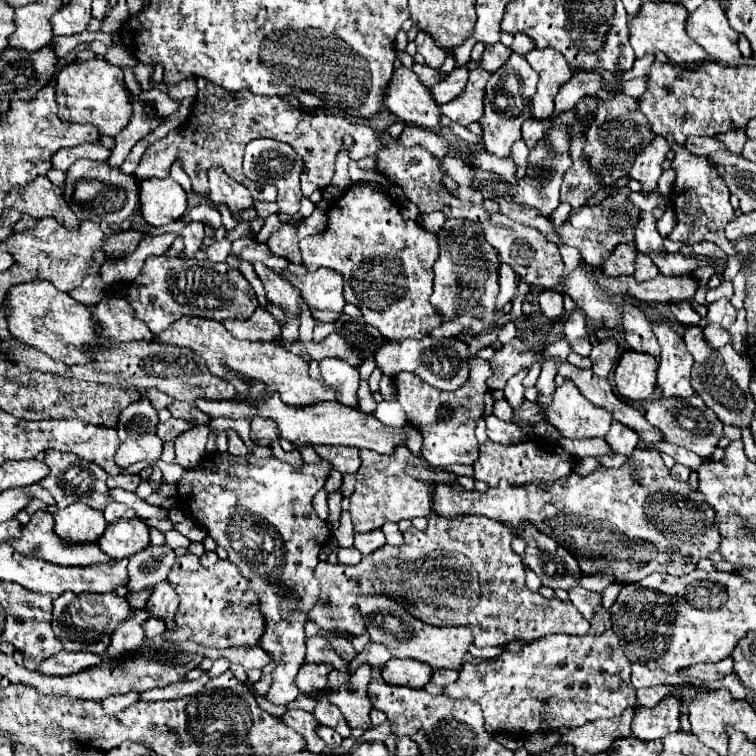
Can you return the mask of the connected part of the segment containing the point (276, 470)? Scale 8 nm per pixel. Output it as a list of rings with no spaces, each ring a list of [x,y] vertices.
[[[230,452],[206,454],[204,460],[188,470],[178,482],[178,500],[184,502],[184,494],[188,494],[188,510],[190,516],[206,526],[208,534],[228,552],[228,560],[236,564],[244,578],[248,578],[250,586],[260,598],[260,610],[266,616],[266,634],[260,640],[260,646],[272,656],[276,668],[272,672],[272,686],[266,694],[266,700],[272,704],[290,704],[300,694],[294,678],[304,664],[304,624],[306,614],[318,602],[320,586],[314,578],[314,566],[318,564],[318,552],[330,540],[330,528],[322,522],[312,510],[314,494],[324,486],[332,464],[322,460],[320,464],[304,464],[302,470],[294,470],[290,464],[270,458],[256,458],[252,454],[232,456]]]

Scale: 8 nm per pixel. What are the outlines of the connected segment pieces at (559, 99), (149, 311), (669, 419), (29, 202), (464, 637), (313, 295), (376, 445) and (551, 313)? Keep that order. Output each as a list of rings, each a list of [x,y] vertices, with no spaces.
[[[579,72],[560,88],[555,98],[555,111],[547,118],[547,122],[551,123],[561,112],[573,109],[585,94],[595,95],[603,100],[612,96],[601,87],[601,77],[597,73]]]
[[[166,254],[158,258],[156,256],[148,258],[142,272],[136,276],[132,284],[124,286],[122,294],[126,296],[130,306],[134,306],[134,316],[142,320],[154,334],[160,334],[162,330],[166,330],[180,316],[200,316],[200,318],[210,318],[210,320],[250,318],[250,314],[254,314],[254,310],[258,308],[256,294],[246,282],[246,278],[238,270],[230,268],[228,264],[224,262],[214,264],[210,260],[194,260],[194,258],[170,258]]]
[[[694,394],[686,400],[682,398],[658,398],[646,406],[646,420],[660,428],[664,434],[664,440],[676,446],[684,446],[690,452],[710,458],[712,452],[718,446],[718,416],[704,404],[704,400]]]
[[[46,176],[36,178],[32,184],[28,184],[24,190],[24,196],[20,196],[18,192],[8,194],[6,202],[10,202],[12,208],[18,208],[18,212],[28,214],[32,218],[50,216],[56,222],[62,222],[62,226],[66,228],[80,226],[80,220],[74,216],[66,200],[62,198],[62,190],[54,186]]]
[[[370,596],[358,598],[358,612],[366,622],[366,632],[370,634],[370,642],[384,644],[394,658],[412,658],[424,664],[430,664],[434,670],[450,668],[460,670],[464,654],[472,644],[472,634],[468,628],[438,628],[420,622],[406,608],[402,608],[396,600],[386,596]]]
[[[286,268],[282,273],[293,286],[302,292],[302,298],[310,308],[342,312],[346,304],[342,296],[344,280],[338,272],[330,268],[318,268],[314,272],[297,276]]]
[[[268,394],[266,402],[254,404],[260,418],[270,418],[278,424],[280,436],[292,444],[298,446],[314,446],[314,444],[342,444],[342,446],[354,446],[354,448],[368,448],[378,454],[392,454],[396,446],[404,446],[408,436],[400,428],[384,426],[374,414],[366,414],[354,408],[348,408],[340,402],[320,402],[314,406],[286,406],[278,394]]]
[[[540,292],[538,294],[538,304],[540,304],[540,312],[550,318],[550,320],[558,320],[564,314],[564,306],[562,306],[562,294],[556,292]]]

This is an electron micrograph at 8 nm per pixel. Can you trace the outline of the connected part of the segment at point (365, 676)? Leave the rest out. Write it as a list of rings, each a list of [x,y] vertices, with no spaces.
[[[360,666],[346,684],[342,684],[336,690],[326,688],[322,690],[322,694],[312,694],[312,698],[314,700],[326,698],[330,704],[338,706],[344,718],[348,720],[350,728],[368,730],[370,728],[368,706],[372,706],[372,702],[368,698],[366,686],[370,684],[370,680],[372,680],[372,670],[368,666]]]

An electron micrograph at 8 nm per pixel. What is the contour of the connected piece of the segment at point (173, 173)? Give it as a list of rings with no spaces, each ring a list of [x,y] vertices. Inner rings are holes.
[[[176,160],[170,170],[170,177],[182,186],[187,195],[194,193],[191,185],[191,180],[188,178],[184,170],[182,169],[182,163],[180,160]]]

